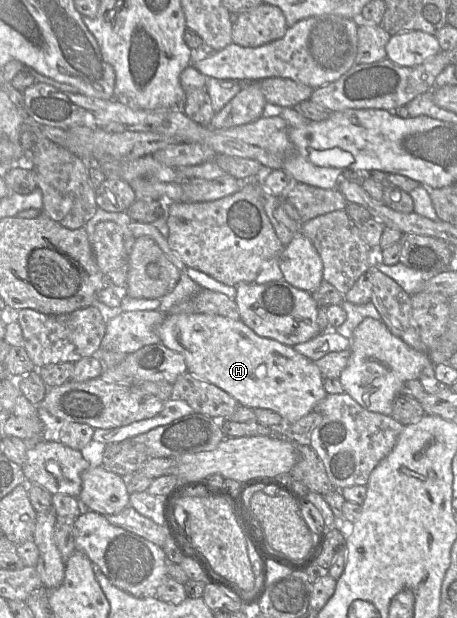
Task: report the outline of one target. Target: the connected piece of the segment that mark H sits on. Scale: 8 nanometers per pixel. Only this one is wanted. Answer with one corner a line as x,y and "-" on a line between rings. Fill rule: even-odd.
167,314
162,321
162,323
157,328
157,334
159,336
160,343
165,347
174,350
183,355
187,367
187,372
192,374
193,376
203,379
223,391
230,394
236,401
243,406
250,407
252,409
255,408
264,408
270,409
276,413
278,413
285,421
295,422
302,417
309,414
311,411
315,410
315,407
322,401
326,395
328,394
323,386
323,376
321,374
320,369
315,364
314,361
310,360
306,356
297,352
293,346
289,346
283,343
280,343
277,340
262,337
257,335
251,328
243,323
241,319
234,320
228,317
213,315
213,314

